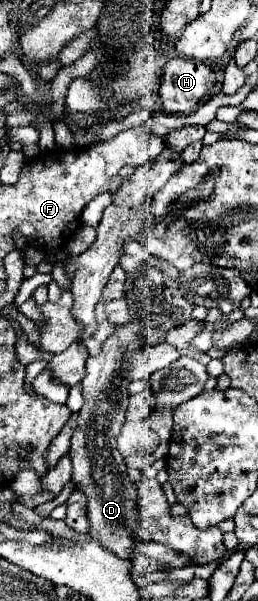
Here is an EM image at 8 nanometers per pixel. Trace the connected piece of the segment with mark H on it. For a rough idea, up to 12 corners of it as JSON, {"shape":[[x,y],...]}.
{"shape":[[175,57],[159,99],[169,115],[193,111],[215,87],[215,71]]}

